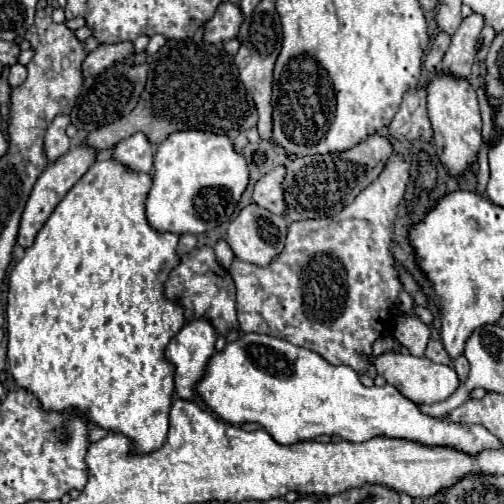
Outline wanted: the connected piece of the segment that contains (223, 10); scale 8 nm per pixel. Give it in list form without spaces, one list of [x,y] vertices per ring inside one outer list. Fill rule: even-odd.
[[[222,2],[216,10],[216,14],[208,20],[208,24],[204,26],[204,40],[212,42],[212,44],[220,44],[226,42],[230,38],[236,38],[242,26],[242,12],[236,4],[232,2]]]

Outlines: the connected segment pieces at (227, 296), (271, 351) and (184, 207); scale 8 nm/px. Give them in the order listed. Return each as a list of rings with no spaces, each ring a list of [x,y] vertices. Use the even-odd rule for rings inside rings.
[[[200,246],[200,248],[192,250],[190,254],[182,256],[180,264],[170,272],[170,278],[166,280],[166,296],[168,298],[180,296],[186,320],[206,316],[206,318],[210,318],[210,322],[222,336],[226,336],[226,332],[230,332],[232,328],[238,326],[234,282],[232,282],[230,274],[216,262],[214,250],[210,246]],[[208,310],[210,310],[210,314],[208,314]]]
[[[246,334],[244,338],[228,342],[224,350],[208,360],[206,372],[194,390],[224,422],[256,422],[278,444],[296,444],[322,434],[336,434],[348,442],[388,436],[430,446],[452,446],[462,452],[500,448],[500,440],[478,424],[464,426],[446,422],[444,418],[430,418],[392,384],[366,388],[350,366],[332,366],[316,352],[264,334]]]
[[[180,130],[172,132],[158,148],[154,158],[154,184],[146,200],[146,216],[154,230],[174,232],[174,234],[204,234],[216,226],[230,222],[246,186],[250,180],[248,164],[242,154],[234,150],[234,144],[224,134],[202,132],[202,130]]]

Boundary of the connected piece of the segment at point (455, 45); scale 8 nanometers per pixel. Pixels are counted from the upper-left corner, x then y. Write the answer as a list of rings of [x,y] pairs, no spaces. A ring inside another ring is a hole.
[[[470,14],[468,18],[464,18],[460,28],[452,36],[450,48],[444,54],[438,74],[470,78],[470,70],[476,58],[476,40],[480,38],[482,26],[484,26],[484,20],[478,14]]]

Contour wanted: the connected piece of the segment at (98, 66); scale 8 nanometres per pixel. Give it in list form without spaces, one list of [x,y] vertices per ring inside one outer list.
[[[118,42],[118,44],[100,44],[94,52],[90,52],[82,64],[84,76],[96,76],[98,72],[106,70],[114,62],[122,62],[126,56],[134,52],[132,42]]]

